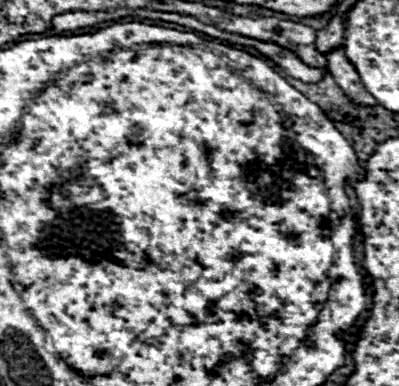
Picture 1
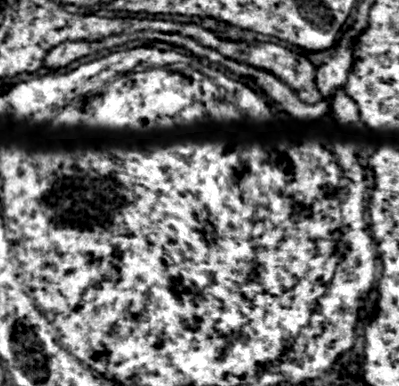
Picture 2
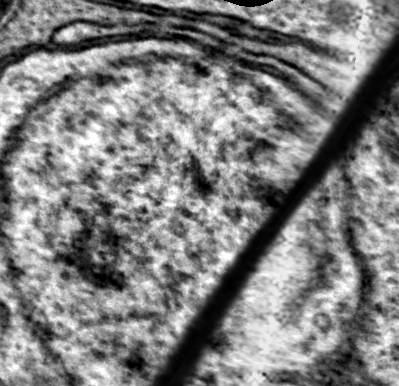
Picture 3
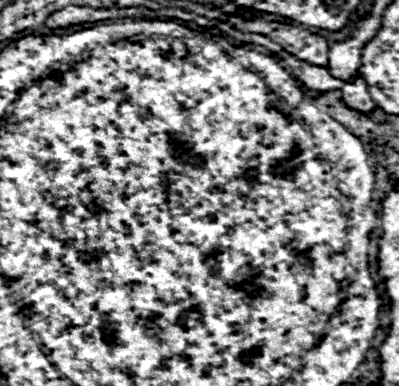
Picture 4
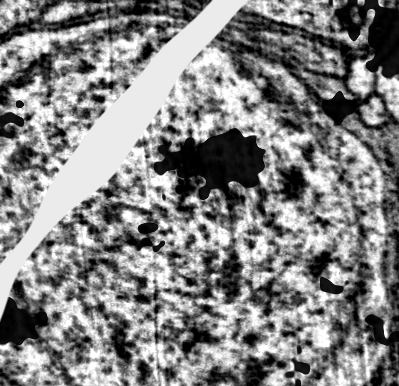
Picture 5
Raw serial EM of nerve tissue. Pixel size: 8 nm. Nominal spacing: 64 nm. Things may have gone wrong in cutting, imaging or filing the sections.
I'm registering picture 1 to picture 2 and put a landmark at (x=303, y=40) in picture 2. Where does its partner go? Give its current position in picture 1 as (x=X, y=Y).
(x=306, y=13)

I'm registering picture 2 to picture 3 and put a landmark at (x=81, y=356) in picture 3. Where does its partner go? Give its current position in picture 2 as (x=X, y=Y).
(x=63, y=308)

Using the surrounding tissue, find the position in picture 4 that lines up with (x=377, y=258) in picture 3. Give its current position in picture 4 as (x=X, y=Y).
(x=391, y=279)

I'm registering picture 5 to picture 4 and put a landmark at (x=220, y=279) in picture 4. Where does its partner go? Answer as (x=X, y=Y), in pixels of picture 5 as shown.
(x=236, y=291)

